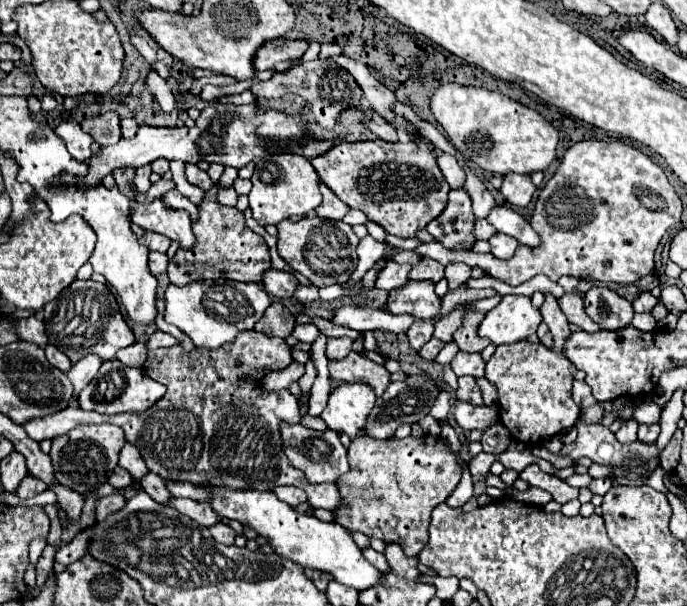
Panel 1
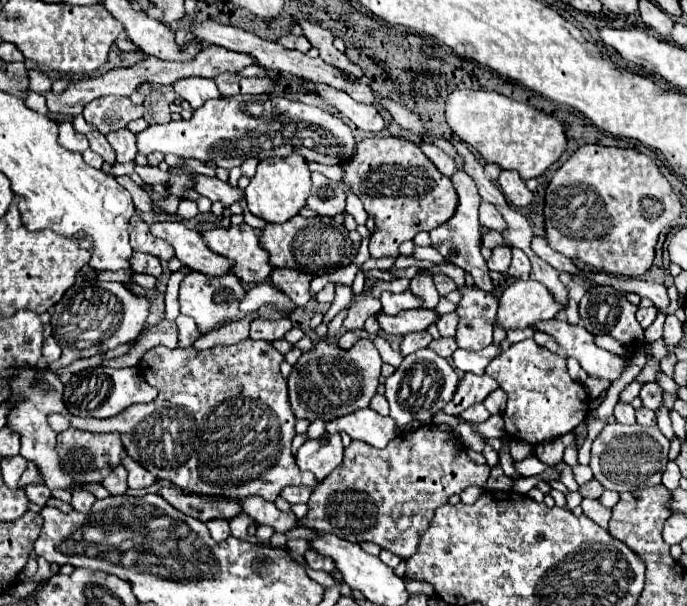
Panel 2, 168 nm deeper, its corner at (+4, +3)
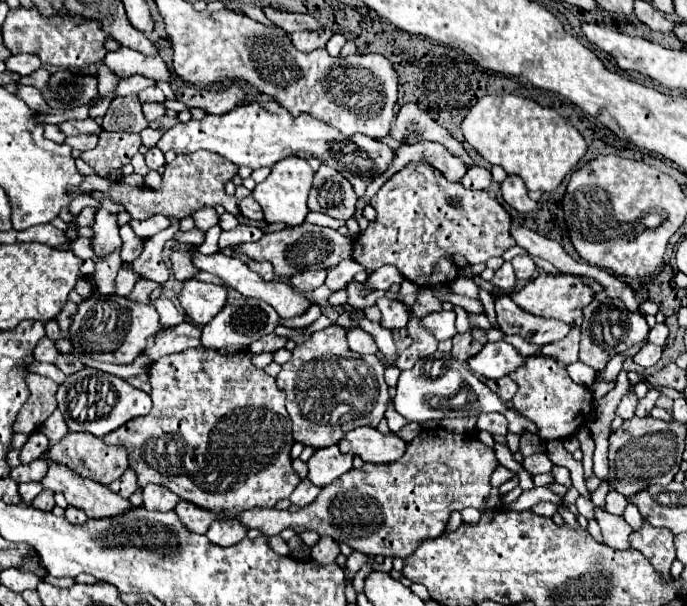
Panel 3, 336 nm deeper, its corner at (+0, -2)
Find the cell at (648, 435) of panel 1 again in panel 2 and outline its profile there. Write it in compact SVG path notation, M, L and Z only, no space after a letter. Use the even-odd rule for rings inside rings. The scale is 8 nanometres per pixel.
M638 408L636 410L636 420L640 422L640 424L646 424L646 426L652 426L652 424L656 424L656 412L654 410L648 410L648 408Z

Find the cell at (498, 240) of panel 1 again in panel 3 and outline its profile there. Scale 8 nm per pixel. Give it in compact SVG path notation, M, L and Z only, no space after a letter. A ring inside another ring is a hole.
M506 261L496 273L494 273L494 279L492 279L492 285L496 287L494 293L504 293L504 295L510 295L514 291L514 285L516 285L516 277L514 277L514 269L512 269L512 263Z

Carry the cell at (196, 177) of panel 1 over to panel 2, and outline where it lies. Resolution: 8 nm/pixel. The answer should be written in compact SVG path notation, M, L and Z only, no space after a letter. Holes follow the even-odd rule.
M198 176L198 192L212 202L222 202L226 208L240 202L244 198L244 192L238 188L232 188L228 182L222 182L218 178L208 178L208 176Z

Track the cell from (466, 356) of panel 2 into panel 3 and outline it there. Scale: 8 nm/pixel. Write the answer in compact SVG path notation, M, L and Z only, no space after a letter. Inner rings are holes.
M506 341L486 343L478 355L468 361L470 371L480 379L498 379L518 369L524 363L524 357Z

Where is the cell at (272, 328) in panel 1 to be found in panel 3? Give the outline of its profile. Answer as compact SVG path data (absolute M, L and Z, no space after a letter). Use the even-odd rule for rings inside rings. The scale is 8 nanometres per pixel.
M270 333L270 335L264 335L262 339L254 341L254 343L248 347L248 351L252 351L252 353L264 353L264 351L274 353L274 351L282 349L286 343L288 343L286 337L280 337L280 335L276 335L276 333Z

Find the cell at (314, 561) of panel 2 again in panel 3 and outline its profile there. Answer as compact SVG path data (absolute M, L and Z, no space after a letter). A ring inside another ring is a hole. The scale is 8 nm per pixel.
M320 537L320 541L312 547L312 559L320 565L334 563L338 555L340 555L340 549L338 549L336 541L330 537Z

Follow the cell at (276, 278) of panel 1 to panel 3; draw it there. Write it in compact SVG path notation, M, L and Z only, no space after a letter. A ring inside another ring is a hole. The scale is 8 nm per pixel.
M302 271L294 277L290 277L290 285L302 293L310 293L316 287L320 287L326 279L326 271Z

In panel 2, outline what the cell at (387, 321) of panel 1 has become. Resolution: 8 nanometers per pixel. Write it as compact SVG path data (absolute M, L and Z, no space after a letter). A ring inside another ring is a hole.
M424 308L406 310L396 316L388 316L382 312L376 316L386 334L402 334L402 336L410 334L410 332L428 330L428 326L438 324L438 320L440 320L440 314L436 310L424 310Z

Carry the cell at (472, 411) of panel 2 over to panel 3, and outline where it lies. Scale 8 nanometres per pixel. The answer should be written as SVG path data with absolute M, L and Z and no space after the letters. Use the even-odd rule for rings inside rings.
M482 413L478 415L478 423L476 423L476 429L478 431L488 431L492 435L506 435L506 417L502 413Z

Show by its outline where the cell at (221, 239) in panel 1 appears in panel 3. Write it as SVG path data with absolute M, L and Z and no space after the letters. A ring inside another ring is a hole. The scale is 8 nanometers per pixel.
M248 259L246 263L248 263L248 267L250 267L252 271L256 271L264 281L272 281L272 279L274 279L274 271L272 271L272 265L270 265L270 263L258 263L258 261L252 261L252 259Z

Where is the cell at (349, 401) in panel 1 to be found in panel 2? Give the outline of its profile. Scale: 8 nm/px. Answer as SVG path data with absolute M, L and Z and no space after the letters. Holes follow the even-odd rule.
M372 408L358 410L358 414L348 414L346 418L336 418L334 422L328 422L326 432L346 432L352 440L362 440L374 448L386 448L386 444L398 436L396 422L388 416L376 414Z

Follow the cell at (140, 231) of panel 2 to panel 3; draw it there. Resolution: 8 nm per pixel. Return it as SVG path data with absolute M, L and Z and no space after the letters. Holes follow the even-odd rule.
M174 249L170 255L172 261L172 269L178 281L188 281L192 275L196 275L196 267L190 263L190 255L186 249Z

